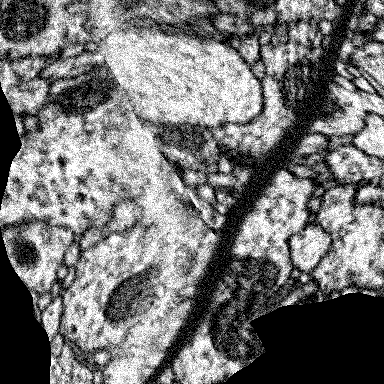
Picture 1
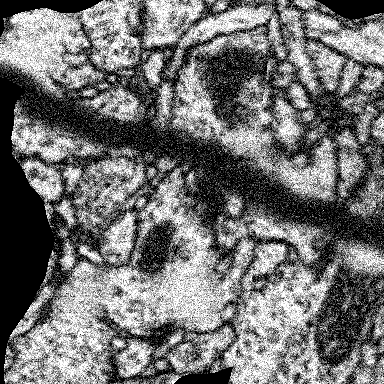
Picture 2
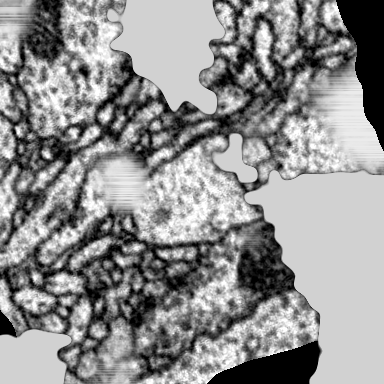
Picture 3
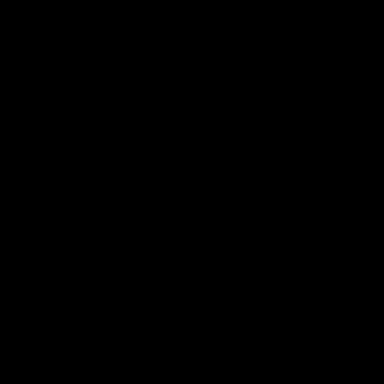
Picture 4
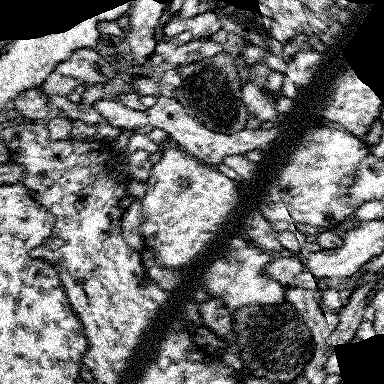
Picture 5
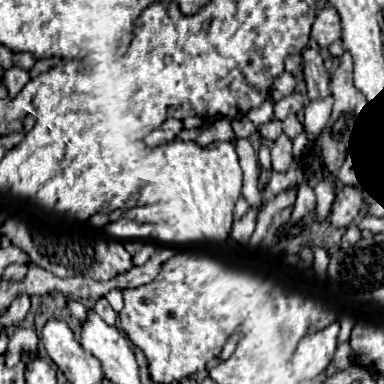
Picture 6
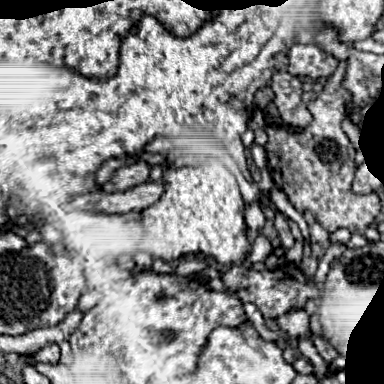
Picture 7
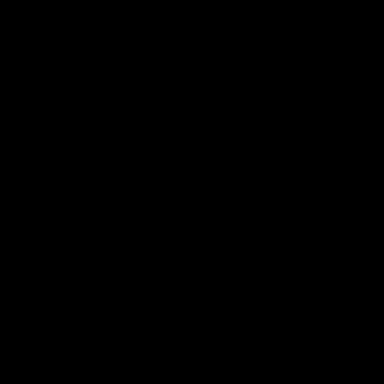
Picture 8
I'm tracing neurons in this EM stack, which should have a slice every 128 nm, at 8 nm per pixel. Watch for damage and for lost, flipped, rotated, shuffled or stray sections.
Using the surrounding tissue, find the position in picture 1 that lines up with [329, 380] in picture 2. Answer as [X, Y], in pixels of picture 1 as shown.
[28, 113]

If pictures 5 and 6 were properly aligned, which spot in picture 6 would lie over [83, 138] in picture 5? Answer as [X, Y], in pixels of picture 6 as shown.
[278, 76]

